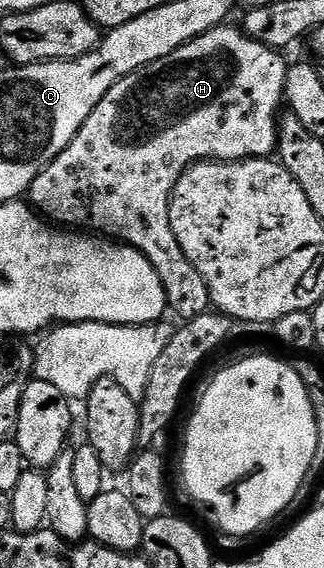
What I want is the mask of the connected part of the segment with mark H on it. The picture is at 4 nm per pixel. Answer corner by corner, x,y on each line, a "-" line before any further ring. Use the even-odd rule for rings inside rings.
231,26
215,27
209,33
181,45
181,49
169,53
169,57
165,57
161,61
153,61
148,67
137,69
133,73
129,73
129,77
117,81
117,85
113,85
113,89
109,89
109,93
105,93
105,97
101,97
97,109
93,109
93,113
89,113
89,117
85,121
85,125
81,125
77,137
73,137
71,144
39,174
37,181
33,181
29,192
30,206
40,216
50,220
52,224
62,225
67,229
82,229
87,233
98,233
112,241
125,243
142,253
153,265
153,269
157,269
157,277
161,277
161,285
165,285
168,308
172,312
176,311
181,317
180,320
183,321
208,314
212,301
201,273
197,273
197,269
193,269
189,257
185,257
181,245
177,245
177,237
173,237
173,225
169,225
169,201
177,181
192,163
204,161
238,163
240,159
262,159
270,156
276,150
279,142
279,118
281,108
285,103
283,90
289,66
288,60
283,60
279,56
282,54
276,48
261,45
261,41
253,41
253,37
249,37
238,26

